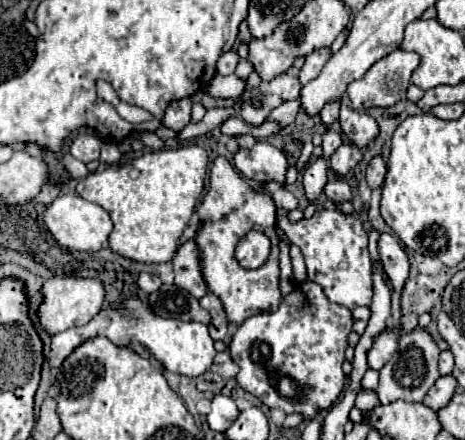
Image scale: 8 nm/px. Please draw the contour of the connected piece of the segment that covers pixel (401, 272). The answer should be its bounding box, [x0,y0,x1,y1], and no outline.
[379,233,409,323]

